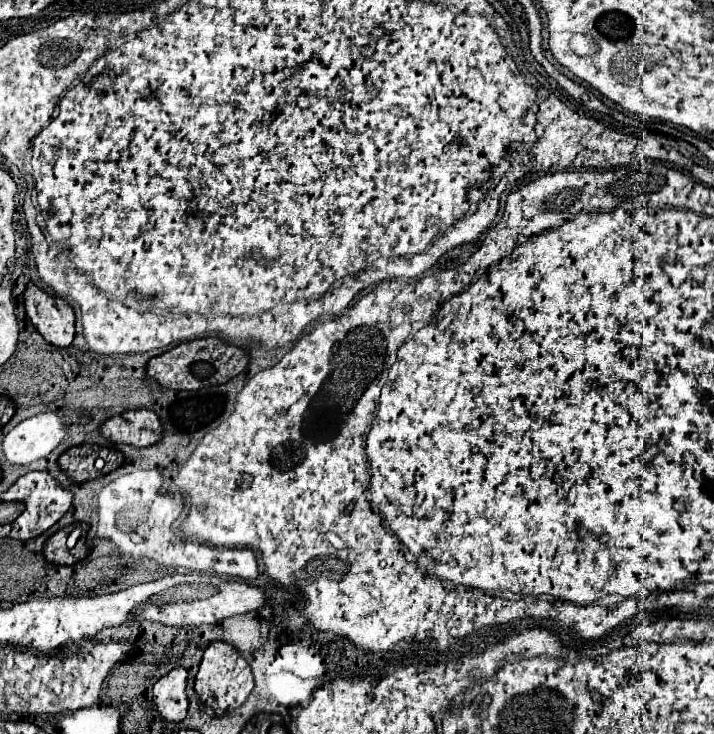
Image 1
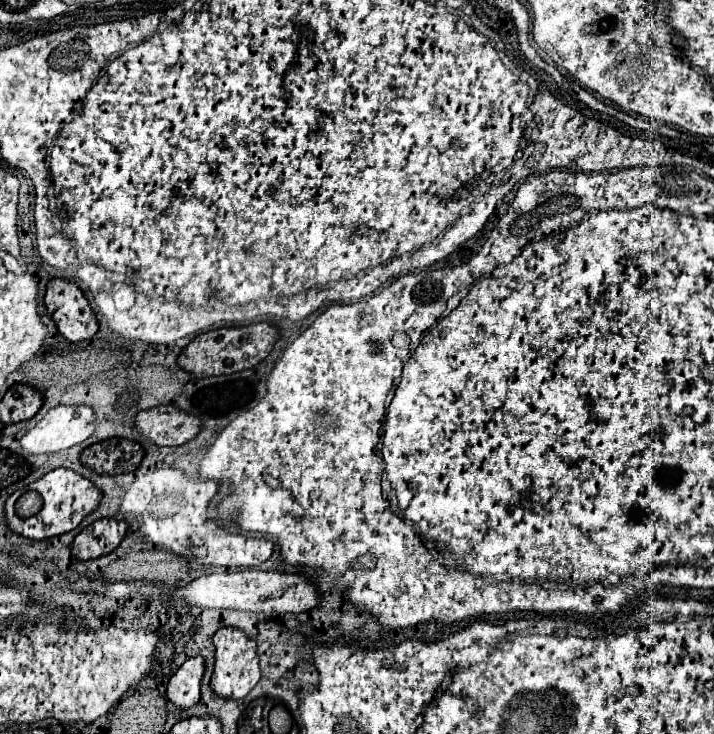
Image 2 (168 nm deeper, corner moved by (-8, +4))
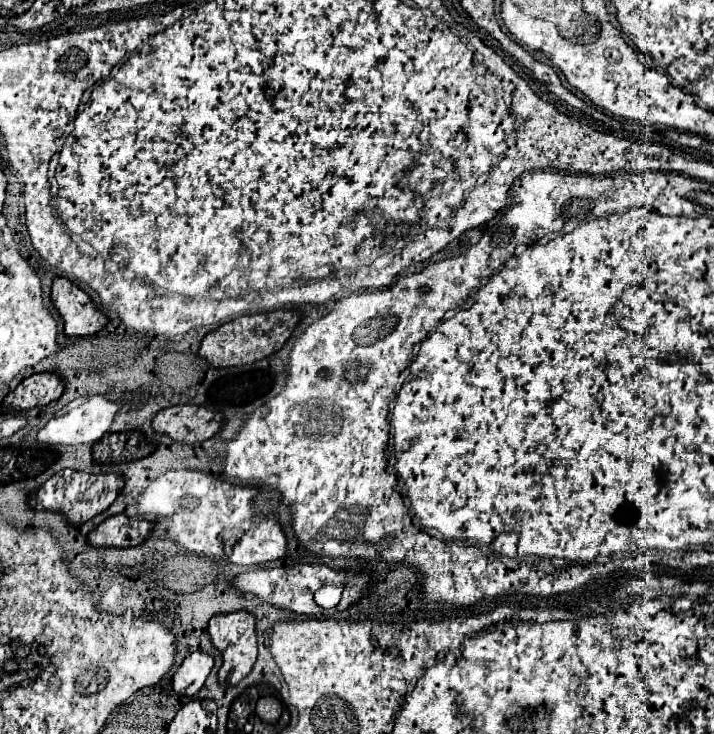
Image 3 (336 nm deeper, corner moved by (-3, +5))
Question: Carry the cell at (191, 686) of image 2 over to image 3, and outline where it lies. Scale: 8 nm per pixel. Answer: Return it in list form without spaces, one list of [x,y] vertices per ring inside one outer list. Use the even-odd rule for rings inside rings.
[[[195,651],[195,653],[187,655],[185,661],[181,663],[181,667],[173,675],[175,693],[193,697],[203,687],[211,667],[213,667],[211,655],[207,655],[203,651]]]

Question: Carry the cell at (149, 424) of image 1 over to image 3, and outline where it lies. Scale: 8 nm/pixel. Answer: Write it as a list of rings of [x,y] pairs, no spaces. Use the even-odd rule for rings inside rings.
[[[175,405],[159,411],[153,419],[157,433],[169,435],[173,441],[195,443],[207,441],[223,427],[223,415],[201,405]]]

